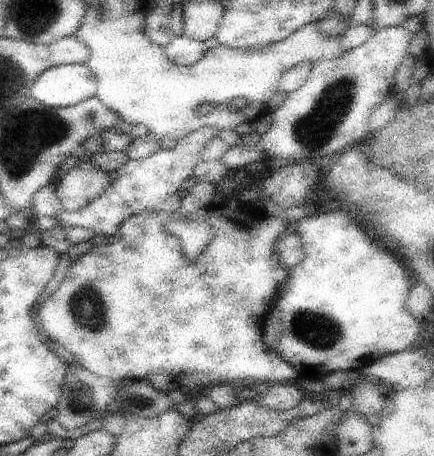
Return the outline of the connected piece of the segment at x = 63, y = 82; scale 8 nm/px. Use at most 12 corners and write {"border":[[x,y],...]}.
{"border":[[67,64],[42,72],[30,96],[67,107],[97,96],[96,74]]}

